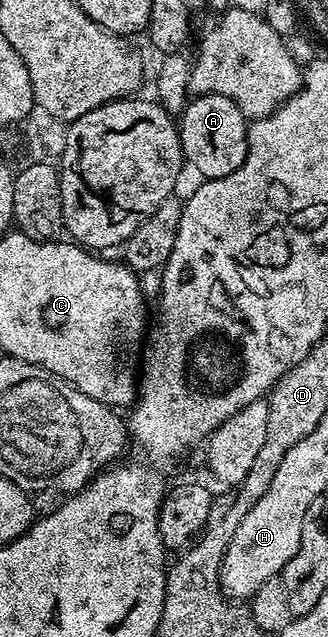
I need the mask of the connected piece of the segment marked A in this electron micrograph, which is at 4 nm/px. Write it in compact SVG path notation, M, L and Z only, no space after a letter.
M199 94L179 115L181 153L202 175L202 179L222 178L243 164L249 155L249 126L243 112L227 96Z

